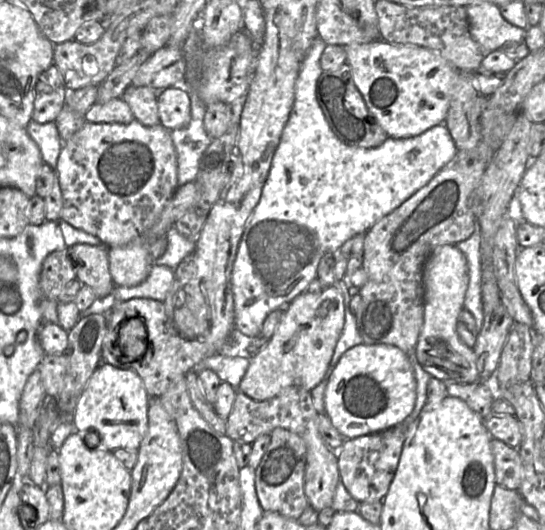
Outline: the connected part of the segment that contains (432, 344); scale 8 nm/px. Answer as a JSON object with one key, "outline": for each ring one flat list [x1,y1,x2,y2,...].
{"outline":[[455,244,436,247,425,262,422,276,424,323,414,349,418,362,431,376,442,381,478,382,474,350,457,333,458,317,465,308,464,299,469,283,465,254]]}

